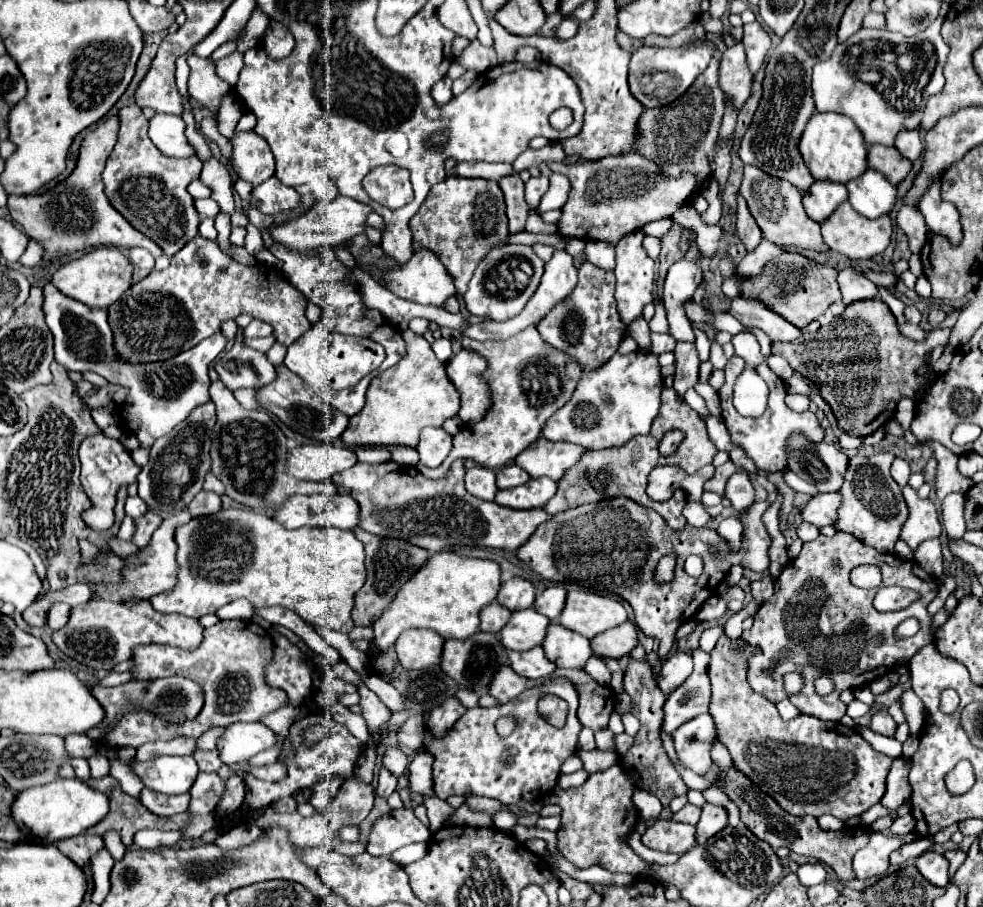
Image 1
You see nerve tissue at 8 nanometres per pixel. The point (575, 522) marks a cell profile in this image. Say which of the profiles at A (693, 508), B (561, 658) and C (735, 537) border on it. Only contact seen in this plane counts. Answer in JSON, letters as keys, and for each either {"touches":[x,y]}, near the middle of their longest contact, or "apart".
{"A":{"touches":[696,526]},"B":"apart","C":{"touches":[726,542]}}

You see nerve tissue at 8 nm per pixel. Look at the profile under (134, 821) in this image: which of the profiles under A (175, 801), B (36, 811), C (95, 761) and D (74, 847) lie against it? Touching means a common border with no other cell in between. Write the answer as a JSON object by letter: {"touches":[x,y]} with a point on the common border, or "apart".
{"A":{"touches":[158,814]},"B":{"touches":[101,792]},"C":{"touches":[99,778]},"D":{"touches":[95,834]}}

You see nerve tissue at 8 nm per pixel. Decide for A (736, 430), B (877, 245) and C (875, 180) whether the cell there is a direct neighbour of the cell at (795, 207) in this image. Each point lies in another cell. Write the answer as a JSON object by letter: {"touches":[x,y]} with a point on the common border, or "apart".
{"A":"apart","B":{"touches":[822,237]},"C":"apart"}

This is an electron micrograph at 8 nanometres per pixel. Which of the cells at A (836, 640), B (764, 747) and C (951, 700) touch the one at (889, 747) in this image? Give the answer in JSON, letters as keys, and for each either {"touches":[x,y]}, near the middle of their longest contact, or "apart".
{"A":"apart","B":{"touches":[872,746]},"C":"apart"}

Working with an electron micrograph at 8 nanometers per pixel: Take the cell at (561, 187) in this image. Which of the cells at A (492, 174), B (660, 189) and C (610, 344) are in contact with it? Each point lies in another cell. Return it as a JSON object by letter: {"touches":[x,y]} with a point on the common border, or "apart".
{"A":"apart","B":{"touches":[570,186]},"C":"apart"}

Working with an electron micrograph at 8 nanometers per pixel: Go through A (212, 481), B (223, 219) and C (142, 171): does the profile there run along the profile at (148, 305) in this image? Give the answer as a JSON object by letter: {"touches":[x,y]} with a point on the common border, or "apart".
{"A":"apart","B":{"touches":[221,247]},"C":{"touches":[184,244]}}

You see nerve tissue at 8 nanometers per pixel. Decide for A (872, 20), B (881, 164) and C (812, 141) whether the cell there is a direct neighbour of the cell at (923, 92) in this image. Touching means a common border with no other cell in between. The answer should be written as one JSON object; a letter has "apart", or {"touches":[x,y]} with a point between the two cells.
{"A":{"touches":[872,27]},"B":{"touches":[881,144]},"C":{"touches":[851,120]}}

